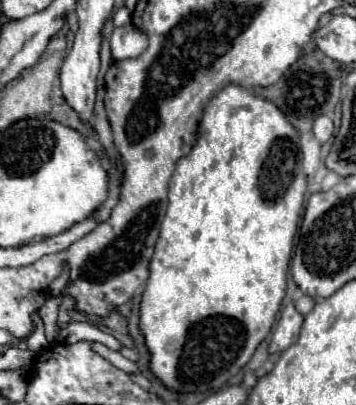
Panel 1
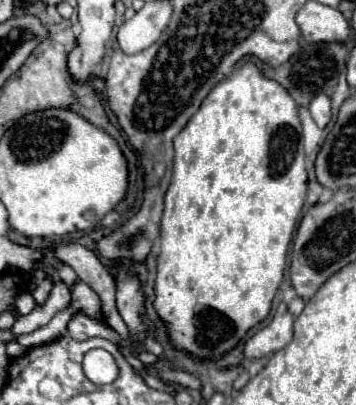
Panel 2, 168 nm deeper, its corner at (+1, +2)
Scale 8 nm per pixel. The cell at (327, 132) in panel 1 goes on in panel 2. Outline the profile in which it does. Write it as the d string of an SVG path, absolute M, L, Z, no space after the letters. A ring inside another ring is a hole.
M319 93L313 97L311 105L309 105L309 113L313 117L313 121L317 123L317 127L325 129L325 125L331 121L331 103L329 103L329 97Z

